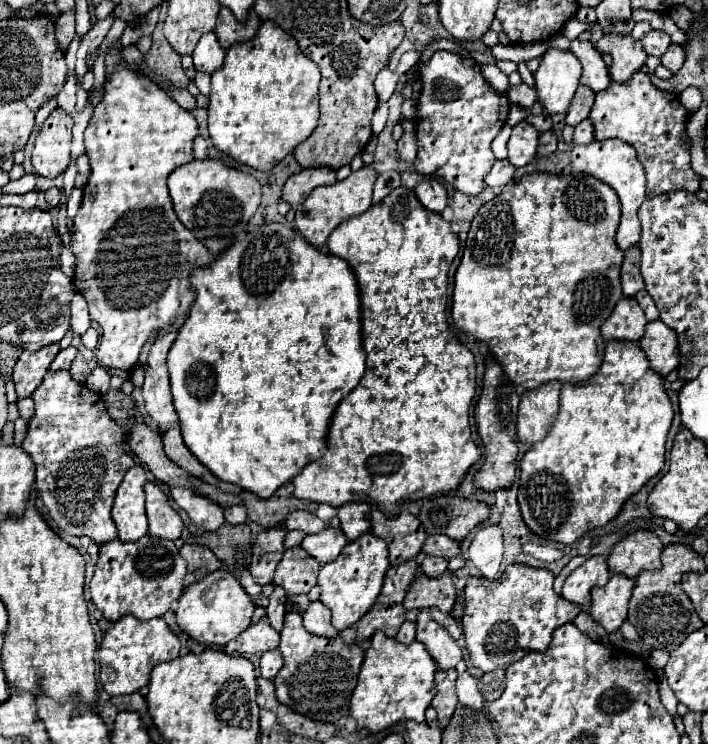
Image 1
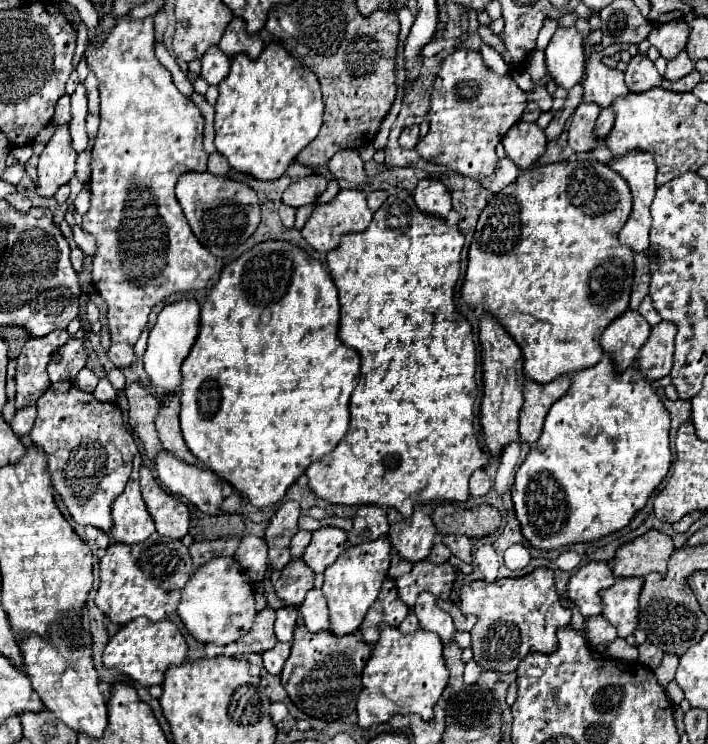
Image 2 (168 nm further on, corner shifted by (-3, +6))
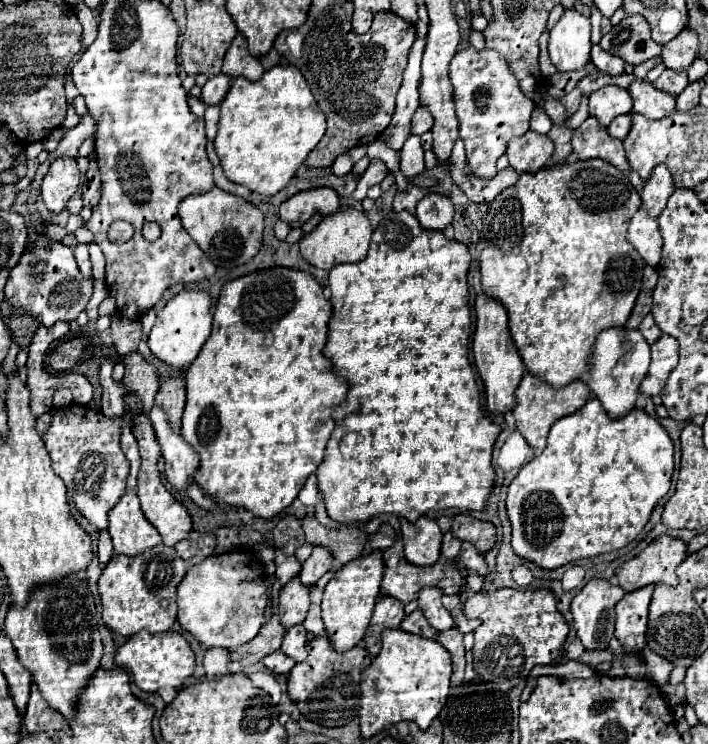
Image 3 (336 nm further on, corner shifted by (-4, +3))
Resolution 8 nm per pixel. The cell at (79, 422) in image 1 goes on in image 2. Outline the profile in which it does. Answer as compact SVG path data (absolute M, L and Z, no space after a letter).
M65 380L53 382L43 392L37 400L37 410L39 414L29 438L47 458L53 490L61 496L77 524L91 524L109 532L113 528L111 506L123 492L137 454L137 444L123 424L119 406L89 398L89 392Z

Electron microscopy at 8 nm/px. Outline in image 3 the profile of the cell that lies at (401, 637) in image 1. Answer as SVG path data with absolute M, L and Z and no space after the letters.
M418 609L414 613L410 613L410 615L404 617L400 629L406 631L406 633L416 633L416 635L428 637L428 639L434 639L434 635L436 635L436 631L430 627L430 623L426 621L426 617Z

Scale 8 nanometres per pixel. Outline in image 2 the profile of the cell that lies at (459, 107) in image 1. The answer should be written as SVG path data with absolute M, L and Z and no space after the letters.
M457 48L439 66L429 110L431 126L415 150L423 160L447 166L461 176L473 180L487 178L499 160L495 146L501 142L505 132L519 122L525 104L525 92L509 74L499 76L483 64L479 52Z

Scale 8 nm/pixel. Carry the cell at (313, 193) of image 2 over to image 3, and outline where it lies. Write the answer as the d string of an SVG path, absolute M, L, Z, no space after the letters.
M328 187L300 191L280 205L280 219L290 223L290 227L302 227L312 215L332 215L340 209L340 199L336 191Z

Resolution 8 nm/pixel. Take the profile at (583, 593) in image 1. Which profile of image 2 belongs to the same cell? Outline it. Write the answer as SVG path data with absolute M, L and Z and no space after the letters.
M587 562L581 566L567 584L569 598L579 606L581 614L595 616L601 614L599 590L615 584L615 574L609 562Z

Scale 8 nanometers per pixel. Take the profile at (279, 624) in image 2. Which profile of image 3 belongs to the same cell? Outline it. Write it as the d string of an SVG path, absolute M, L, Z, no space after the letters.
M298 625L298 627L292 627L290 631L286 631L284 635L284 643L282 643L282 651L292 657L294 661L304 661L308 657L306 653L306 643L308 643L308 631Z

